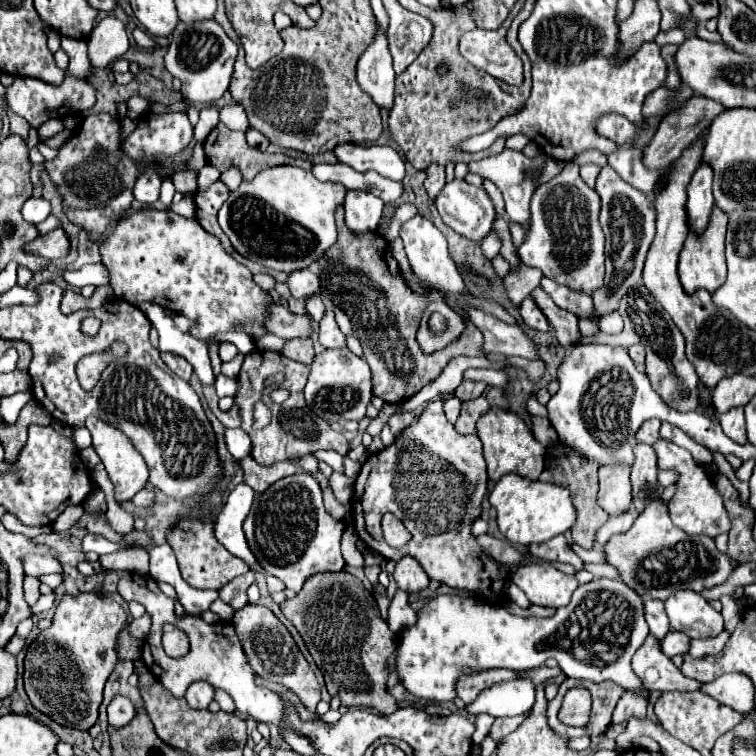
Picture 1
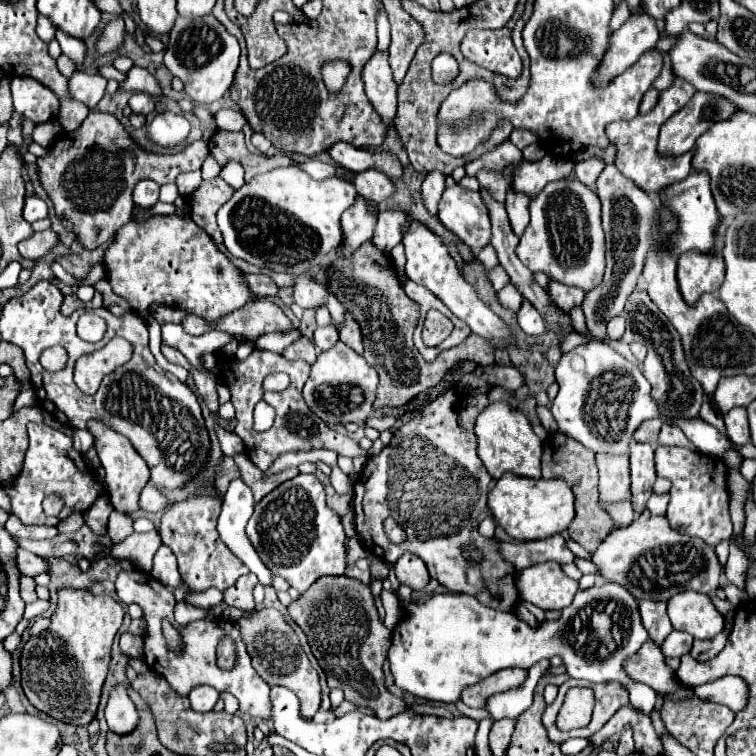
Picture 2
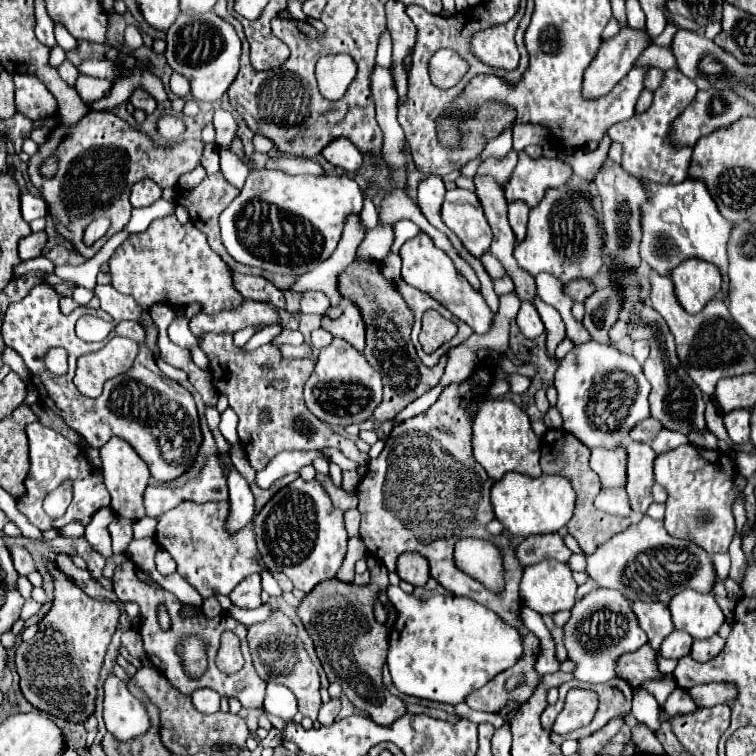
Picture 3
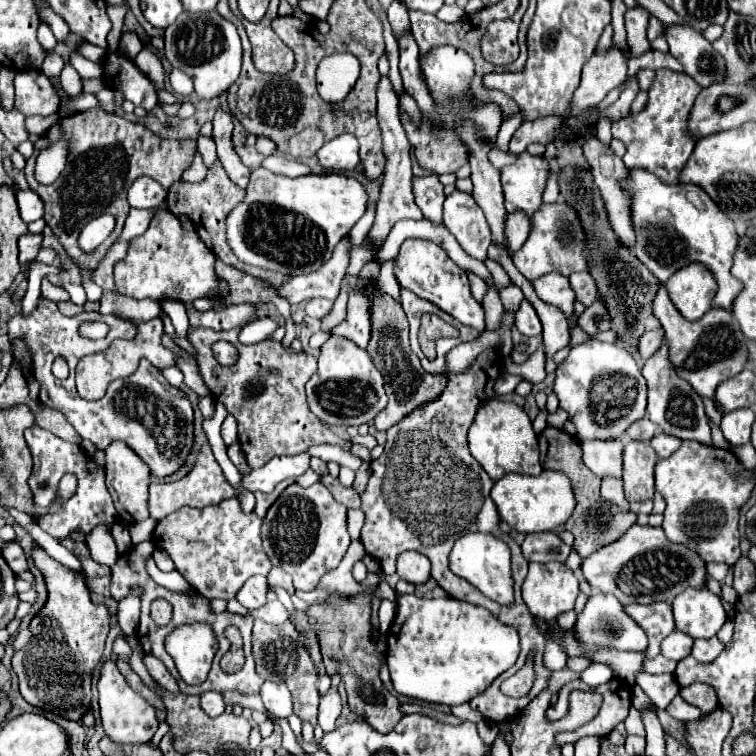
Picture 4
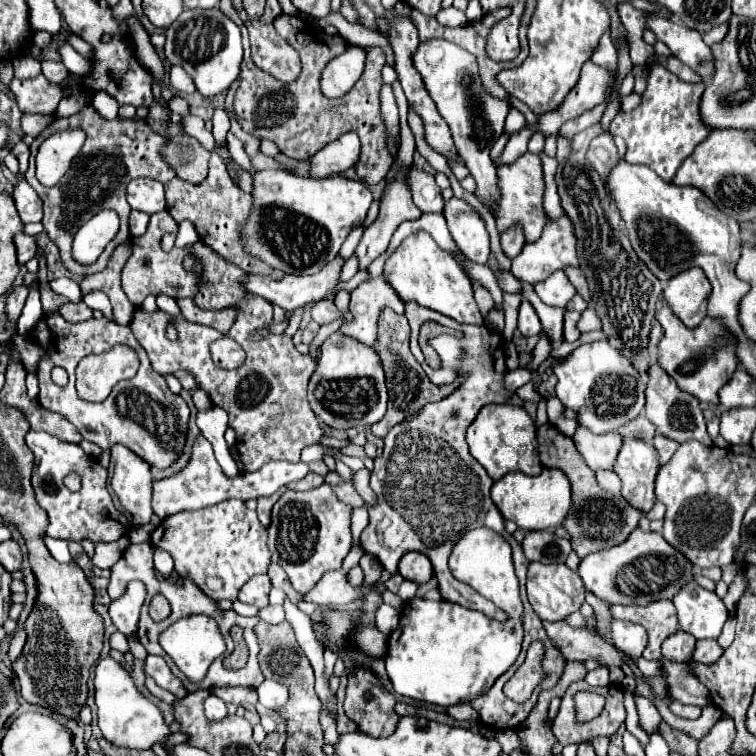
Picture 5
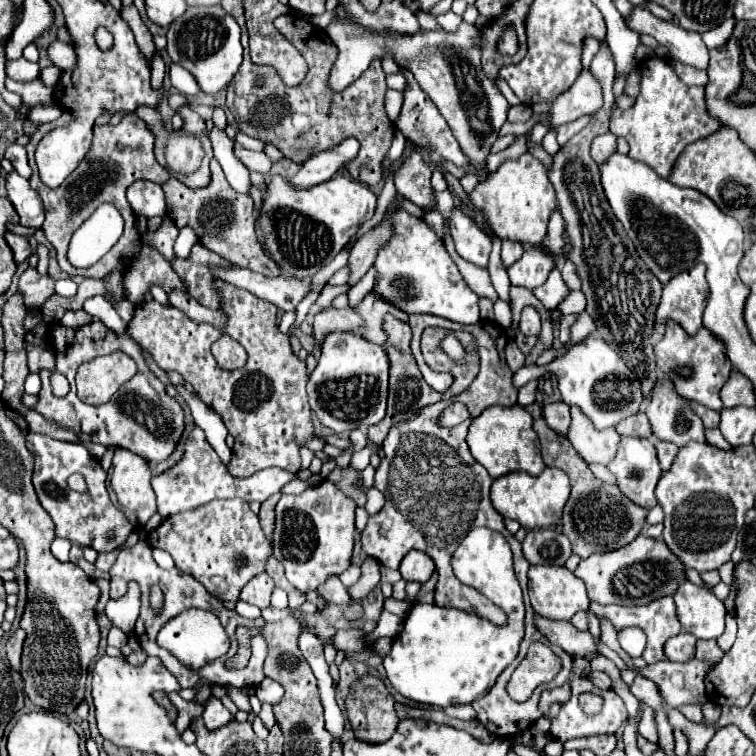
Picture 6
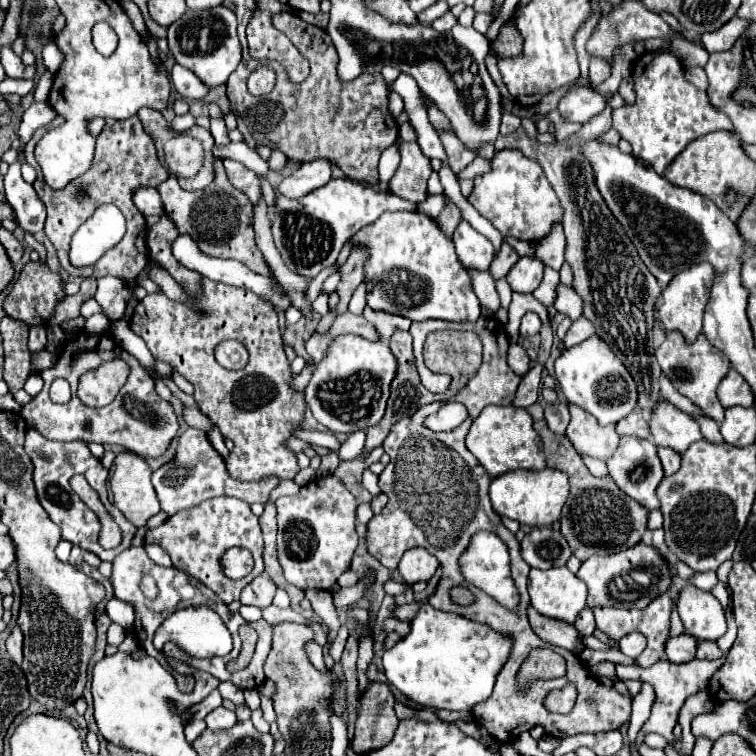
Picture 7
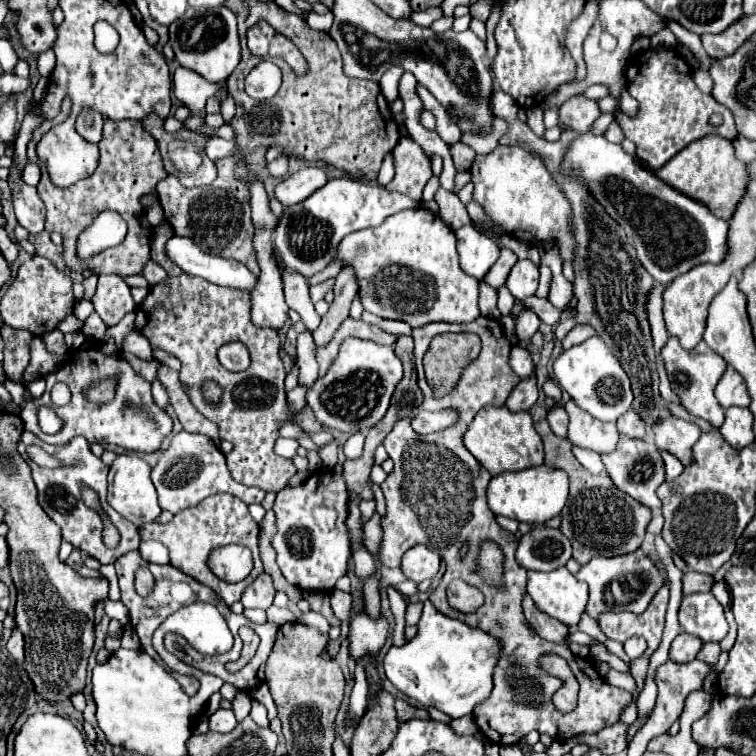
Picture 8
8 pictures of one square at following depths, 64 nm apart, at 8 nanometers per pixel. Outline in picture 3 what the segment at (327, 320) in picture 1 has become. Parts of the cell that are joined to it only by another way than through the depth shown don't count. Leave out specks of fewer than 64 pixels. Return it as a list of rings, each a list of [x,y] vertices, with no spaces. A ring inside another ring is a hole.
[[[318,328],[318,330],[312,332],[312,346],[314,346],[314,348],[324,348],[332,338],[334,338],[334,336],[332,336],[328,330]]]

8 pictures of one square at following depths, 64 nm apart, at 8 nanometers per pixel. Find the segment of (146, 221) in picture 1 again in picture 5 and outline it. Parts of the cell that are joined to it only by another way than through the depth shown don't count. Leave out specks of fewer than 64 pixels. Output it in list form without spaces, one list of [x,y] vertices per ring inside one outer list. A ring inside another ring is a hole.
[[[156,212],[150,216],[150,224],[144,236],[132,238],[132,256],[122,268],[122,290],[126,292],[128,300],[132,304],[140,304],[148,294],[166,294],[172,298],[194,298],[200,290],[200,276],[202,276],[202,264],[196,262],[192,270],[184,268],[184,258],[192,254],[192,246],[178,248],[174,246],[170,252],[164,252],[160,246],[160,240],[164,234],[176,234],[178,224],[176,220],[166,212]]]

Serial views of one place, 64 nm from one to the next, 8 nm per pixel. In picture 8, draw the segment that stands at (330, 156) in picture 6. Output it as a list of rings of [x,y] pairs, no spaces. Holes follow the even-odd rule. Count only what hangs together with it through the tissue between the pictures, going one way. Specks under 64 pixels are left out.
[[[306,166],[302,170],[298,170],[296,174],[286,176],[274,190],[274,196],[284,204],[296,204],[306,200],[306,196],[310,196],[312,192],[316,192],[320,186],[324,186],[328,182],[326,170],[320,166]]]

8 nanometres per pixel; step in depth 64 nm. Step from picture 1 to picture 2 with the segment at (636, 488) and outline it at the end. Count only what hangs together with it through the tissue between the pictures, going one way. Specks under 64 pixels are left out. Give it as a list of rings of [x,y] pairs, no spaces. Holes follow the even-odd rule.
[[[632,442],[630,444],[630,476],[632,476],[632,508],[638,514],[646,510],[646,502],[652,496],[656,468],[654,468],[654,448],[650,444]]]

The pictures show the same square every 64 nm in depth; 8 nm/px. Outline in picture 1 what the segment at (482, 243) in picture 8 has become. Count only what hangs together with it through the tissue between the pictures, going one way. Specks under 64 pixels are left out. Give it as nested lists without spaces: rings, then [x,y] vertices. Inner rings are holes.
[[[454,178],[434,200],[442,220],[462,236],[480,242],[496,220],[496,210],[484,188]]]

